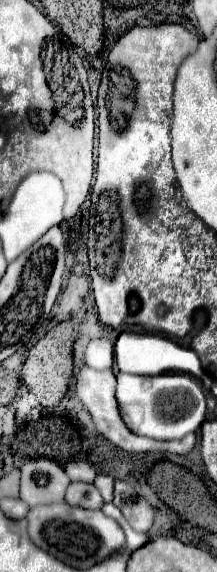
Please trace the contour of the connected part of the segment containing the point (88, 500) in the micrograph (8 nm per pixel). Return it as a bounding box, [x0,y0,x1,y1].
[66,483,104,509]

